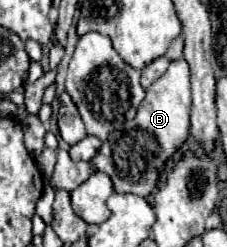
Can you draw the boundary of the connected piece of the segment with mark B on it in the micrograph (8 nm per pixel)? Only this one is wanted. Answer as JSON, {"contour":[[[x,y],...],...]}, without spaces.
{"contour":[[[171,61],[165,75],[161,75],[149,89],[139,105],[135,123],[125,123],[121,131],[113,131],[111,139],[103,141],[99,155],[91,161],[95,171],[103,171],[113,179],[117,193],[135,193],[141,197],[151,195],[155,189],[159,171],[171,153],[189,135],[189,111],[191,111],[191,75],[187,61]]]}

